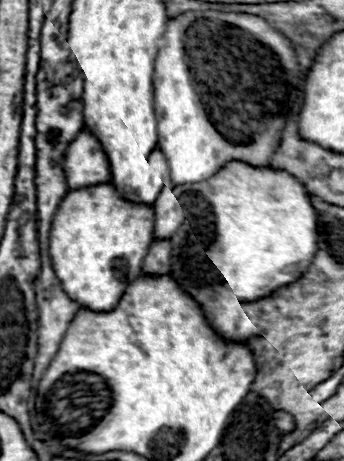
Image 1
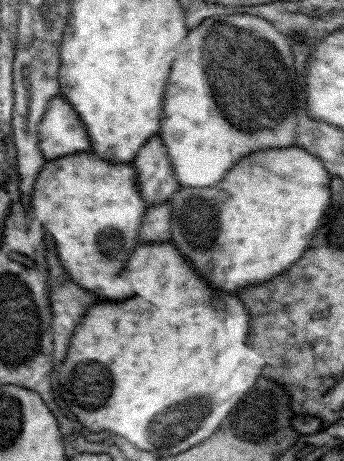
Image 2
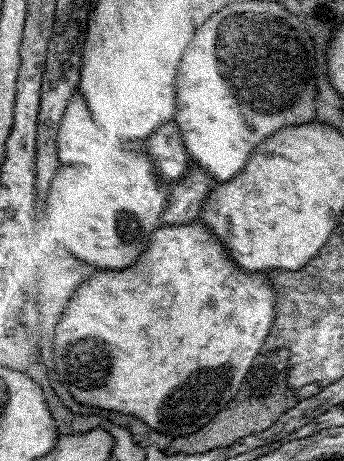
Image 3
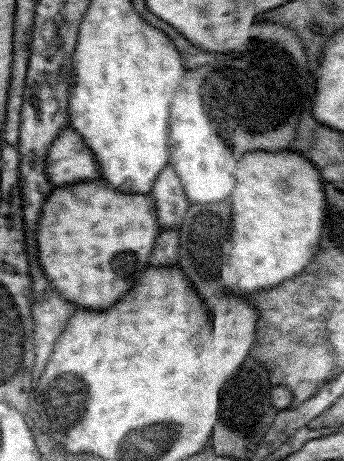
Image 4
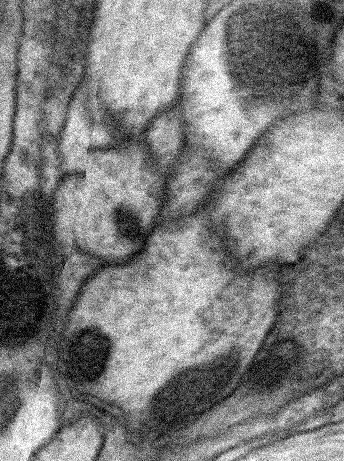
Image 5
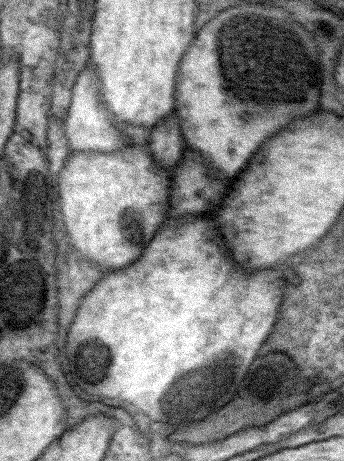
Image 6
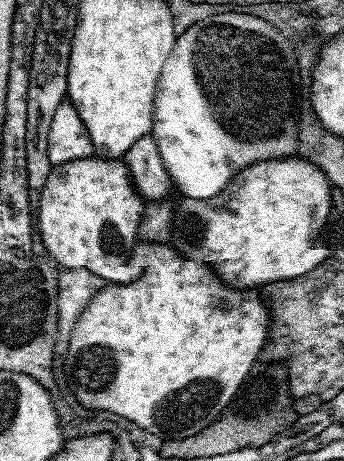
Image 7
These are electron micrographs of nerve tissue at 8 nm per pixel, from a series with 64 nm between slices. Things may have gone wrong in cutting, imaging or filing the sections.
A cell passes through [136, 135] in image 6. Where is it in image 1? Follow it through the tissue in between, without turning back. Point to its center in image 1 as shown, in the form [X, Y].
[87, 164]

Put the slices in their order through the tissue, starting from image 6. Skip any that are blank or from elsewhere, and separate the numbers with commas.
6, 5, 3, 7, 2, 4, 1

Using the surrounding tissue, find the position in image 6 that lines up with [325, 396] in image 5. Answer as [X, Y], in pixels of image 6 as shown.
[313, 413]

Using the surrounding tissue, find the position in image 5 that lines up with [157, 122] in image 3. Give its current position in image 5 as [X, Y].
[155, 116]

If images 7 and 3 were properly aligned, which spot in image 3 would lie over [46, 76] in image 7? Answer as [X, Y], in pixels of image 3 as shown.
[54, 81]

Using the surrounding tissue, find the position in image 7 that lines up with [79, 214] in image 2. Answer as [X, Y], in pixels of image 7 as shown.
[80, 218]

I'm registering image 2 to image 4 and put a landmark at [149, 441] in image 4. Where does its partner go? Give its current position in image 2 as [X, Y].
[171, 427]

